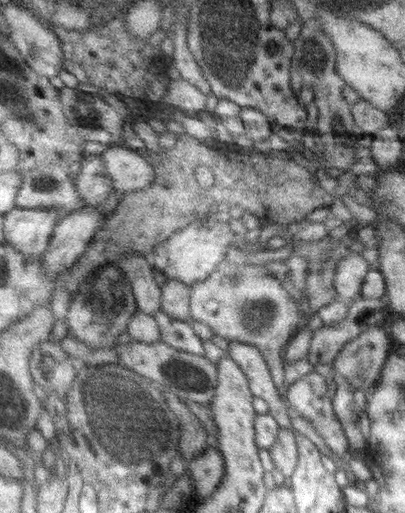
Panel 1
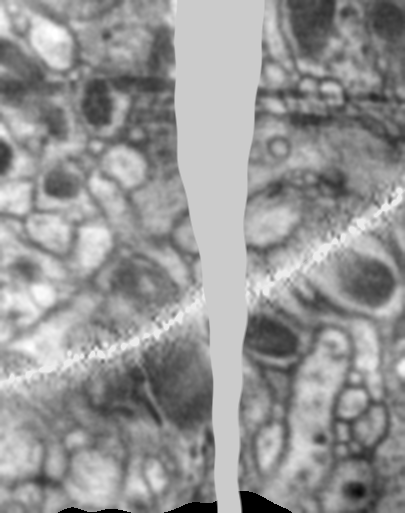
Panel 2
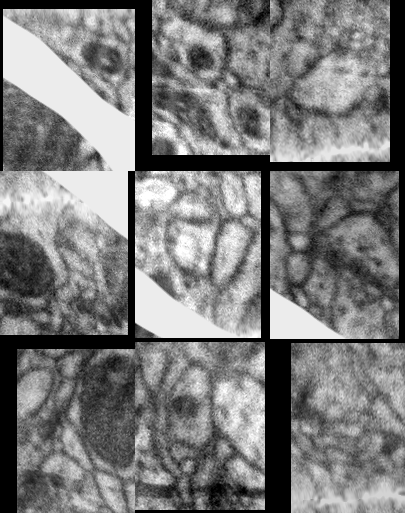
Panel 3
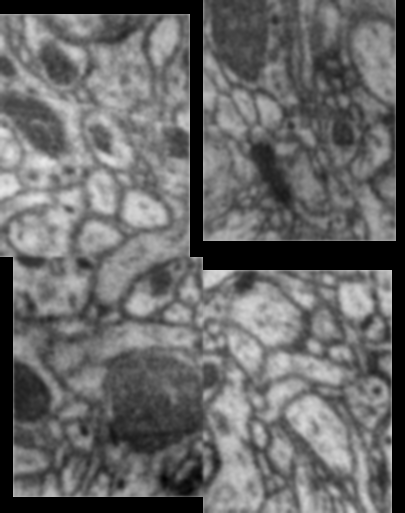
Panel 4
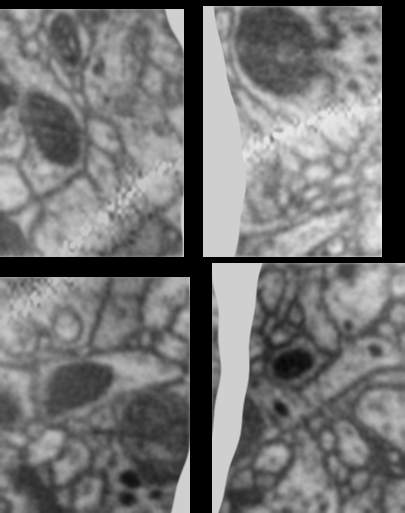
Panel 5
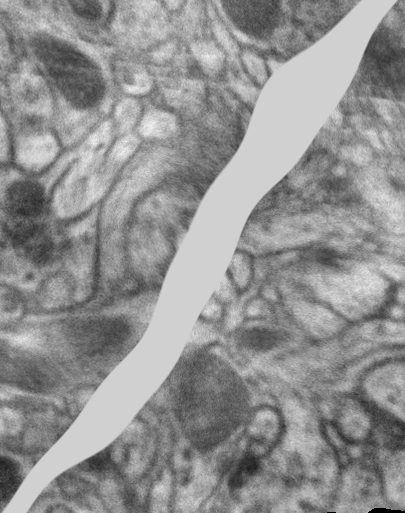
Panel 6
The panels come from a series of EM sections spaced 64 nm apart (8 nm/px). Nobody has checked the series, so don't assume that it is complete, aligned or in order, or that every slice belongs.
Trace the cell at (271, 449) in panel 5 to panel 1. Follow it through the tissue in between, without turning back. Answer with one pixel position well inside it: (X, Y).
(209, 471)

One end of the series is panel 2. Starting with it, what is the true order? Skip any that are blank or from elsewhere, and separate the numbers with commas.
2, 1, 3, 4, 6, 5

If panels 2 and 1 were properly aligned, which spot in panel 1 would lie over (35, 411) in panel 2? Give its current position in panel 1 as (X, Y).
(7, 450)

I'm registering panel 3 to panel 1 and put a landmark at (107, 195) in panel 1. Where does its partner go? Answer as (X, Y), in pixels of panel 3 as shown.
(246, 219)

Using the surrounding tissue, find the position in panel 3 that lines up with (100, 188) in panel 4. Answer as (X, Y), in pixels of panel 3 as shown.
(230, 185)

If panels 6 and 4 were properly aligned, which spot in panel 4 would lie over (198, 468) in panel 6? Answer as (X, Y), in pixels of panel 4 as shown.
(136, 472)

